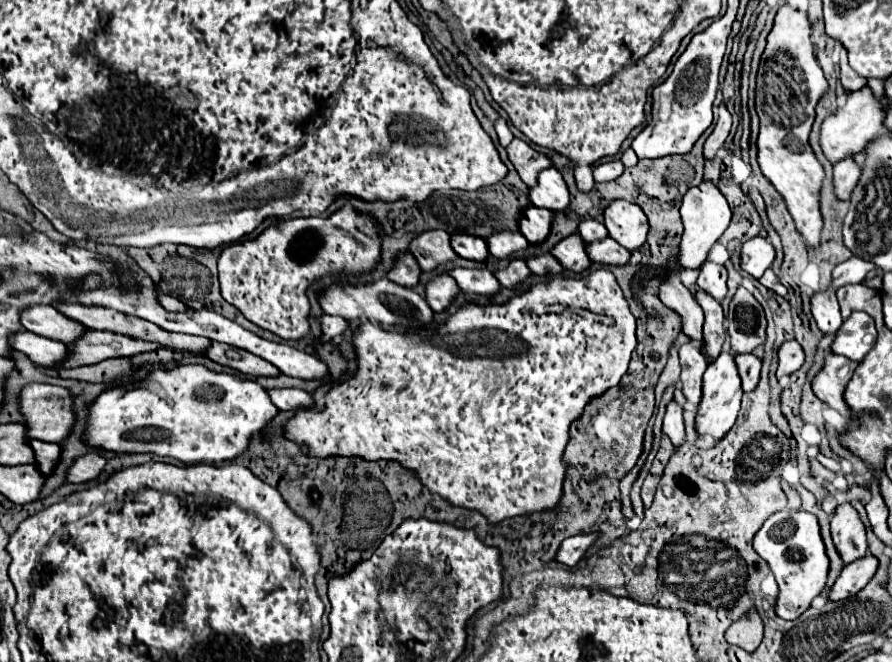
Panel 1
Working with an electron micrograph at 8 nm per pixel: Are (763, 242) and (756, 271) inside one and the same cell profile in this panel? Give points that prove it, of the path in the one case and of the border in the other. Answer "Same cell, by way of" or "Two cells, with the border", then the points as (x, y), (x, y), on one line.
Same cell, by way of (760, 257)

